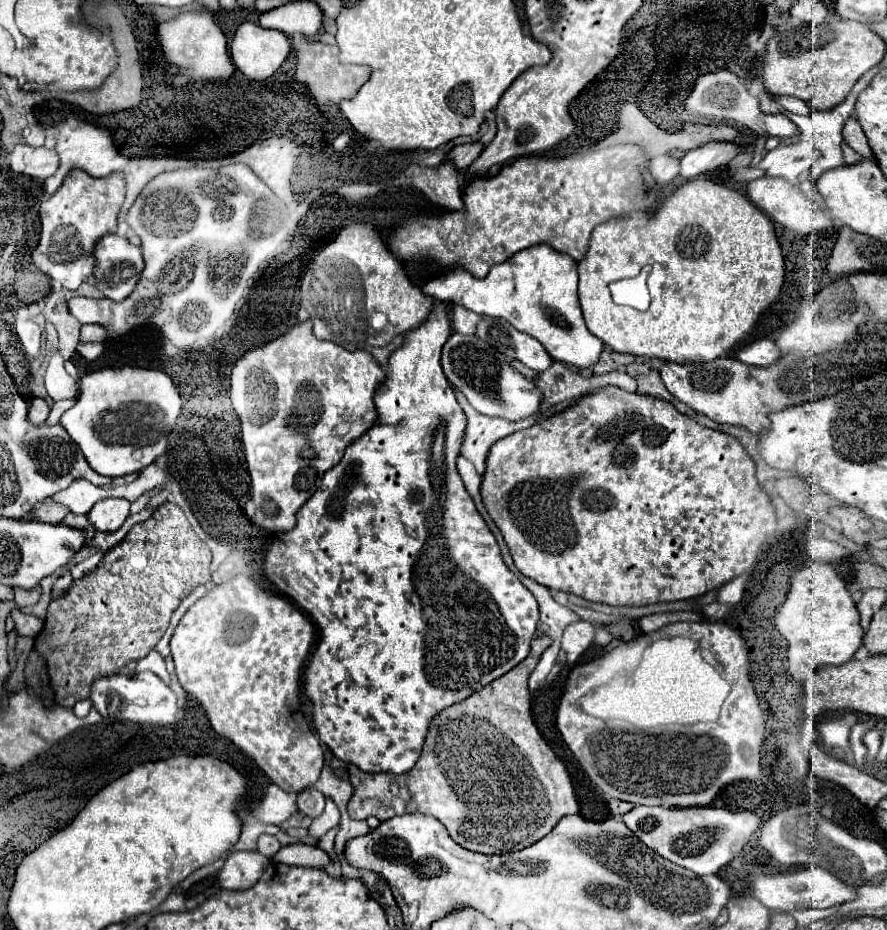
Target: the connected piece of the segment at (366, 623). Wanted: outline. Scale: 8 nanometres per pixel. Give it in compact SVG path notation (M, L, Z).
M435 303L435 309L427 317L427 323L405 335L405 343L389 359L389 377L375 391L377 421L371 425L365 435L355 439L347 449L341 461L325 473L321 489L299 509L297 525L291 531L277 533L265 553L265 573L283 591L287 597L295 599L297 605L313 617L319 627L321 639L305 671L305 691L313 701L313 725L319 733L319 739L333 751L333 755L345 763L357 765L367 773L391 773L399 775L409 771L423 749L427 727L431 719L445 707L455 705L475 691L483 689L493 679L505 675L517 663L521 663L529 653L529 643L535 635L535 625L539 619L539 607L535 597L515 573L507 569L501 559L499 545L485 525L483 517L477 513L469 493L463 487L463 481L457 473L457 457L463 445L465 431L465 413L459 407L455 393L441 371L441 347L445 345L449 333L447 305Z

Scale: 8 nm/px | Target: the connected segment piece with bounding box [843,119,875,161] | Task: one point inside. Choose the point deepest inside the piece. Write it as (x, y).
(852, 133)

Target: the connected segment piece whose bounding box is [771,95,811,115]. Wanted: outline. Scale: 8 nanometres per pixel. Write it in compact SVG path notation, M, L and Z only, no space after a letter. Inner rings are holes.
M771 95L781 107L785 107L787 111L793 111L793 113L801 113L801 115L807 115L811 111L811 107L807 107L807 103L803 103L801 99L795 99L795 97L787 97L787 95Z

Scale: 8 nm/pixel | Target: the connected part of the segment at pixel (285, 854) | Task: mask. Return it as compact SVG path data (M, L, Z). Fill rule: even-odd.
M293 843L281 847L273 861L285 863L285 865L295 865L295 867L311 867L311 869L325 869L333 859L329 853L319 849L317 845L305 845L305 843Z

